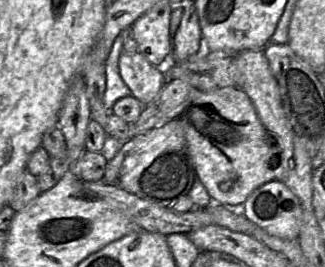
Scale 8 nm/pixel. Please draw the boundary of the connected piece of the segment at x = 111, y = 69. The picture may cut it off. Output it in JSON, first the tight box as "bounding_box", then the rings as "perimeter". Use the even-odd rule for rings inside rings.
{"bounding_box":[103,33,131,111],"perimeter":[[[121,33],[115,38],[105,62],[106,88],[103,95],[103,103],[109,111],[111,111],[116,101],[131,95],[131,90],[122,80],[119,70],[122,44],[123,37]]]}

